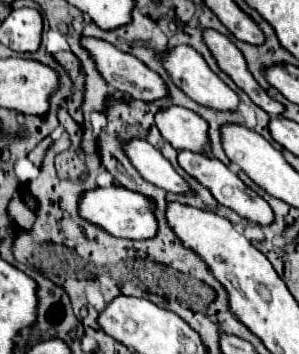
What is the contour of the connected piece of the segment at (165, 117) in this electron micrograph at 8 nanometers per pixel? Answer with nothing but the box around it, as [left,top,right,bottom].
[154,106,208,152]

